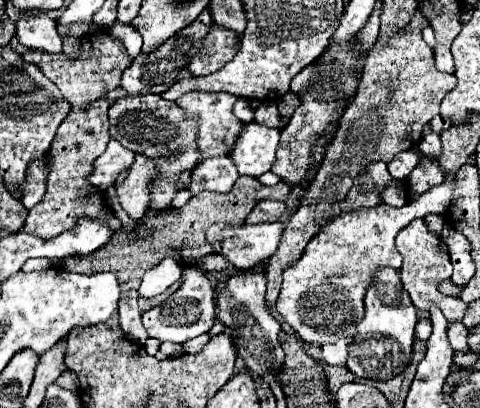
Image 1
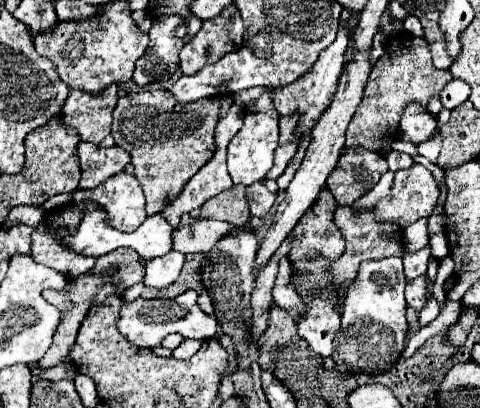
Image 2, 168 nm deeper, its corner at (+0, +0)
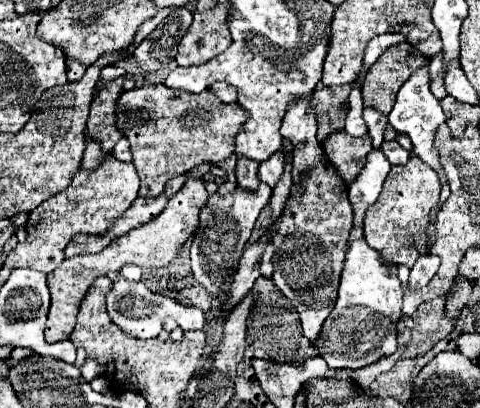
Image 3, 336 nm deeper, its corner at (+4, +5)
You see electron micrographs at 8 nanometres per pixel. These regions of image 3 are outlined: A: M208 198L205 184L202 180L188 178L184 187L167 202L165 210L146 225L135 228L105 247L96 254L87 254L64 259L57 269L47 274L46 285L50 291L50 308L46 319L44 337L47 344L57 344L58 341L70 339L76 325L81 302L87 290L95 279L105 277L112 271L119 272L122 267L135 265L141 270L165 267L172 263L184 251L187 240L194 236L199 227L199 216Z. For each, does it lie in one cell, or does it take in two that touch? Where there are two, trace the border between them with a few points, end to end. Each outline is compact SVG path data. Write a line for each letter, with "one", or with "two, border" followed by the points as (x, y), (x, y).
A: one

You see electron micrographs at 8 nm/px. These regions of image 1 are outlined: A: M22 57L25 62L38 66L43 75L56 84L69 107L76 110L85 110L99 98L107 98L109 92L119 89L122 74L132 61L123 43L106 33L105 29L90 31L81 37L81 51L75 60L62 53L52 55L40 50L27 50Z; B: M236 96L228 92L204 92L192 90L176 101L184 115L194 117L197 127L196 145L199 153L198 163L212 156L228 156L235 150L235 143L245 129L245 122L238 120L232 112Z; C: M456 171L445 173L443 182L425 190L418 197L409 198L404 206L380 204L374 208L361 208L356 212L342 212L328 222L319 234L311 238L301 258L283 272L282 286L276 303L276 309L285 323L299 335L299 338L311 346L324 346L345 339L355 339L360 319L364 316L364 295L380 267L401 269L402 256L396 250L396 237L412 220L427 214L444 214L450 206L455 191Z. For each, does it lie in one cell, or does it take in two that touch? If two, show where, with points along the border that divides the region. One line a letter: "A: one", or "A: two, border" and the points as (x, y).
A: one
B: one
C: one

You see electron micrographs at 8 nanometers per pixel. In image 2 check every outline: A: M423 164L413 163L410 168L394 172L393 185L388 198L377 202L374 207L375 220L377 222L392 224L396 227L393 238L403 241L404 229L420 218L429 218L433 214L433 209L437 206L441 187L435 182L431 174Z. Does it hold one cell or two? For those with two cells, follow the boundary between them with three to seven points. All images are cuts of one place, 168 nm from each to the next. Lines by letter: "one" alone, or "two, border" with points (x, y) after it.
A: one

